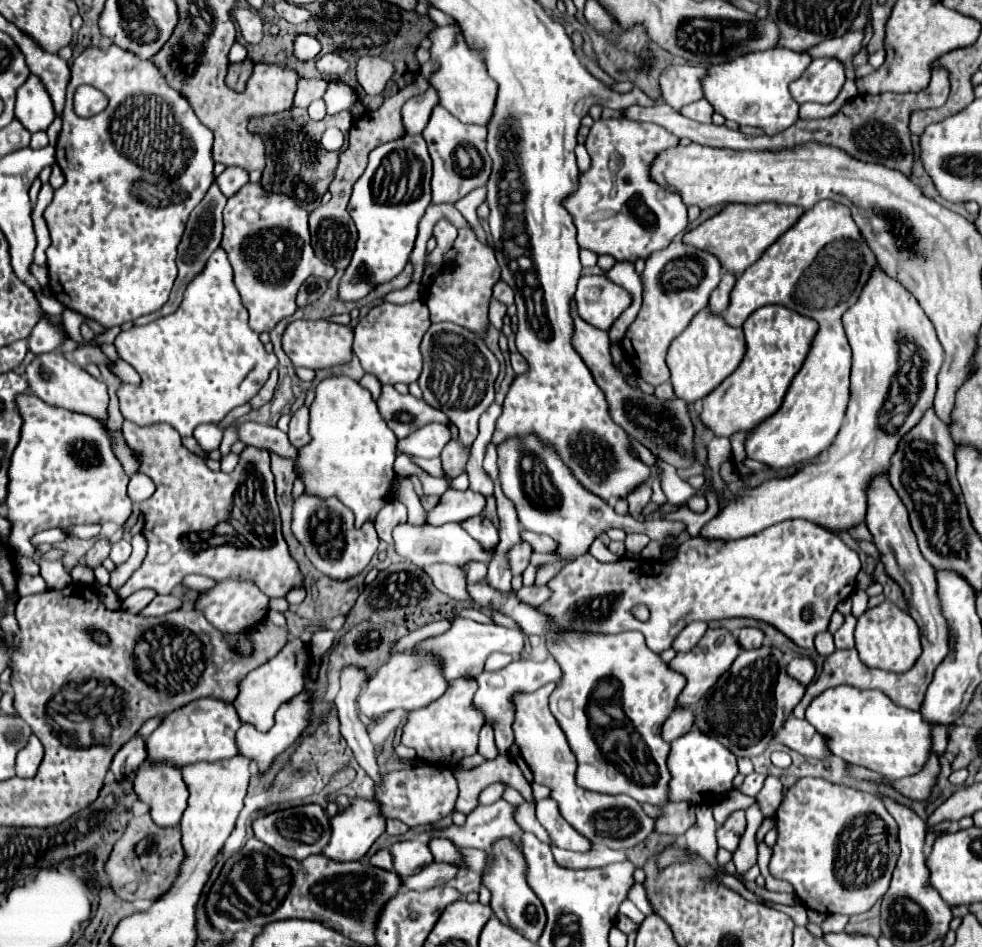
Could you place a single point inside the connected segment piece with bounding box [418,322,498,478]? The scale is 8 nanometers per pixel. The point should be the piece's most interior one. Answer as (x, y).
(458, 375)

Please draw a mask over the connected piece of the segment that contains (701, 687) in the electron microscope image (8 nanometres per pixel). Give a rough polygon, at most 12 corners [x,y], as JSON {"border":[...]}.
{"border":[[708,630],[668,664],[686,676],[678,708],[692,708],[732,666],[740,646]]}

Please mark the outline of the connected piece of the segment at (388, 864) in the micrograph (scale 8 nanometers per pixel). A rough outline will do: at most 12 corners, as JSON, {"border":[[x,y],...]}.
{"border":[[384,848],[378,850],[370,864],[392,870],[392,854]]}

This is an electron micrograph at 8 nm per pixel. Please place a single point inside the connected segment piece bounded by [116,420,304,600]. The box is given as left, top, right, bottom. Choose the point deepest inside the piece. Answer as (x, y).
(238, 512)

